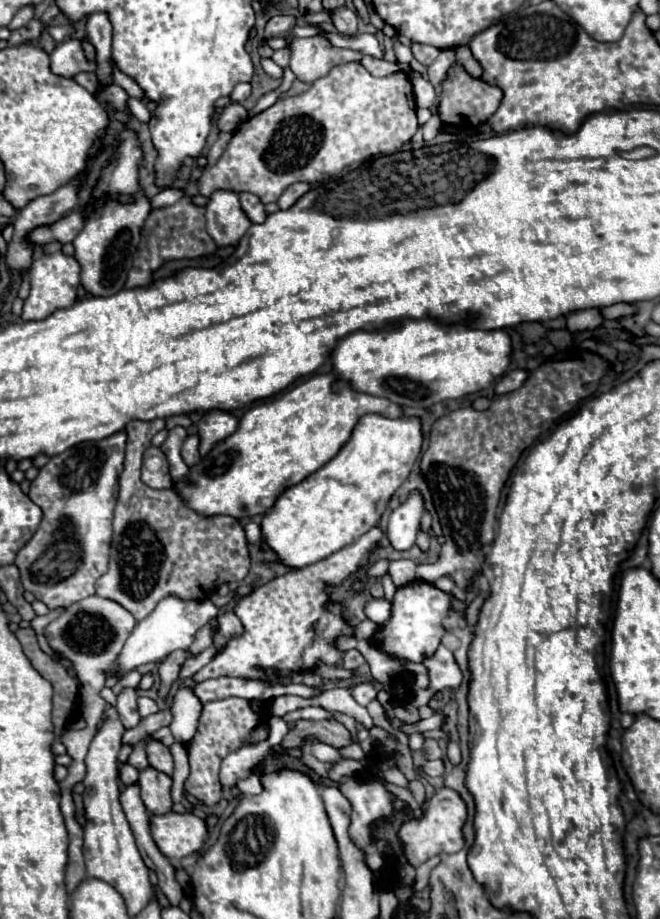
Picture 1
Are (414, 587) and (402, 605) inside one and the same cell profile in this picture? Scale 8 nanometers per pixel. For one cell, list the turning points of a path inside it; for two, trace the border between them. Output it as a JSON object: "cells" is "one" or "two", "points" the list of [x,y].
{"cells":"one","points":[[413,597]]}

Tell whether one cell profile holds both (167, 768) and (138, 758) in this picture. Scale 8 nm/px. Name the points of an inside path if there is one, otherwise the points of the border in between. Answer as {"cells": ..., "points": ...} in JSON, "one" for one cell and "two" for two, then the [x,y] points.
{"cells":"two","points":[[150,765],[147,756],[147,744],[149,744],[149,742],[151,742],[152,739]]}

